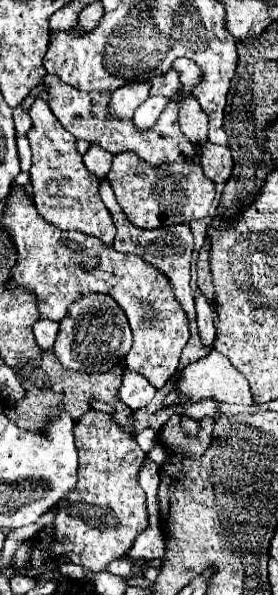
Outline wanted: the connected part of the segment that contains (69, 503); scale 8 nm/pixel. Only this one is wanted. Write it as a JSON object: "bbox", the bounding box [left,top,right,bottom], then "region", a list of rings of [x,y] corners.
{"bbox":[51,411,149,573],"region":[[[89,411],[75,423],[75,445],[79,449],[79,485],[59,501],[59,511],[55,517],[55,545],[51,551],[55,555],[65,555],[71,563],[77,563],[93,573],[107,571],[109,563],[115,559],[127,559],[133,541],[149,525],[149,513],[145,505],[145,491],[139,485],[139,469],[143,467],[147,455],[139,449],[135,439],[127,435],[119,425],[111,421],[107,413]]]}

